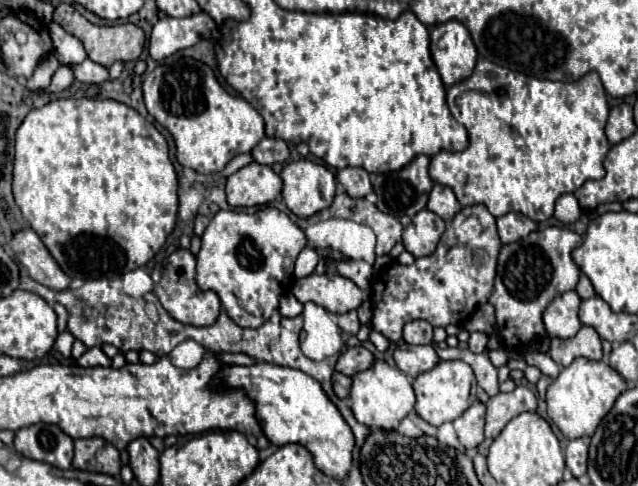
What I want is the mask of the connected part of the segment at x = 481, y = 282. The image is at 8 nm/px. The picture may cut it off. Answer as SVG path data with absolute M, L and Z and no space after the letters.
M482 204L464 206L446 226L438 248L430 256L416 258L410 266L394 262L378 274L376 284L372 286L372 328L388 340L398 342L402 340L404 324L412 320L426 320L432 326L442 328L448 324L460 324L480 304L488 302L500 248L502 242L496 230L496 218L488 208Z

